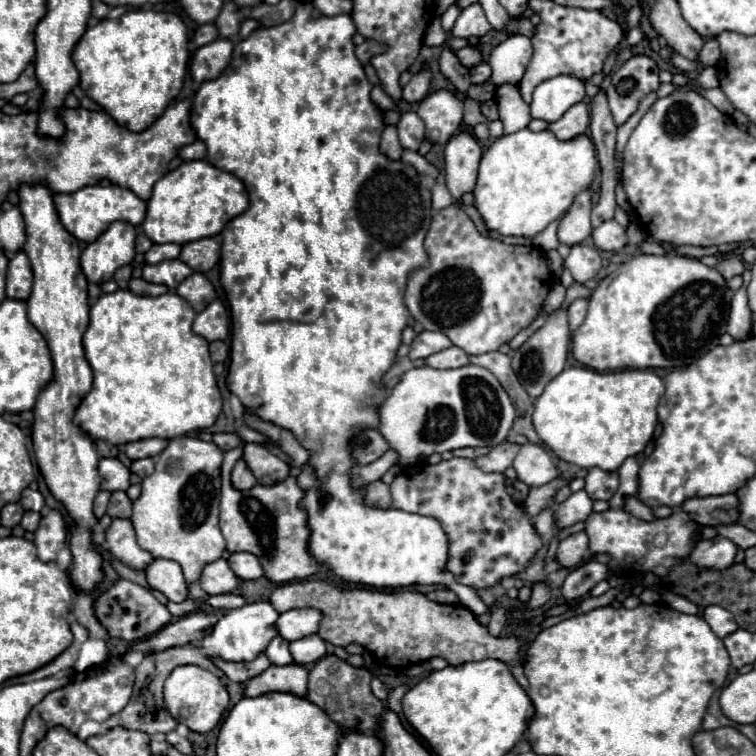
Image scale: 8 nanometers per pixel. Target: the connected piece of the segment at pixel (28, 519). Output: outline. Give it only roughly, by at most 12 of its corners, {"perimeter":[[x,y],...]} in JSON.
{"perimeter":[[25,512],[21,526],[29,532],[35,532],[41,514]]}

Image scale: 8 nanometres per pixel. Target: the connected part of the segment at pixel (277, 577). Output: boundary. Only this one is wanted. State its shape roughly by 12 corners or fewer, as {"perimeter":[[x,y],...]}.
{"perimeter":[[225,452],[221,524],[229,552],[251,552],[271,582],[325,570],[297,478],[237,490]]}

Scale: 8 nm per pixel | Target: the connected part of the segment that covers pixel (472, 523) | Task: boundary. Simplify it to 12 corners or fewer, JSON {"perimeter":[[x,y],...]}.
{"perimeter":[[467,458],[417,464],[391,508],[433,516],[447,570],[471,588],[539,550],[503,474]]}

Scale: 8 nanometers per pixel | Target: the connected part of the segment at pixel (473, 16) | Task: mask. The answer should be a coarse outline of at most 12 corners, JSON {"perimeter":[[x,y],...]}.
{"perimeter":[[481,6],[459,14],[451,36],[481,38],[489,26]]}

